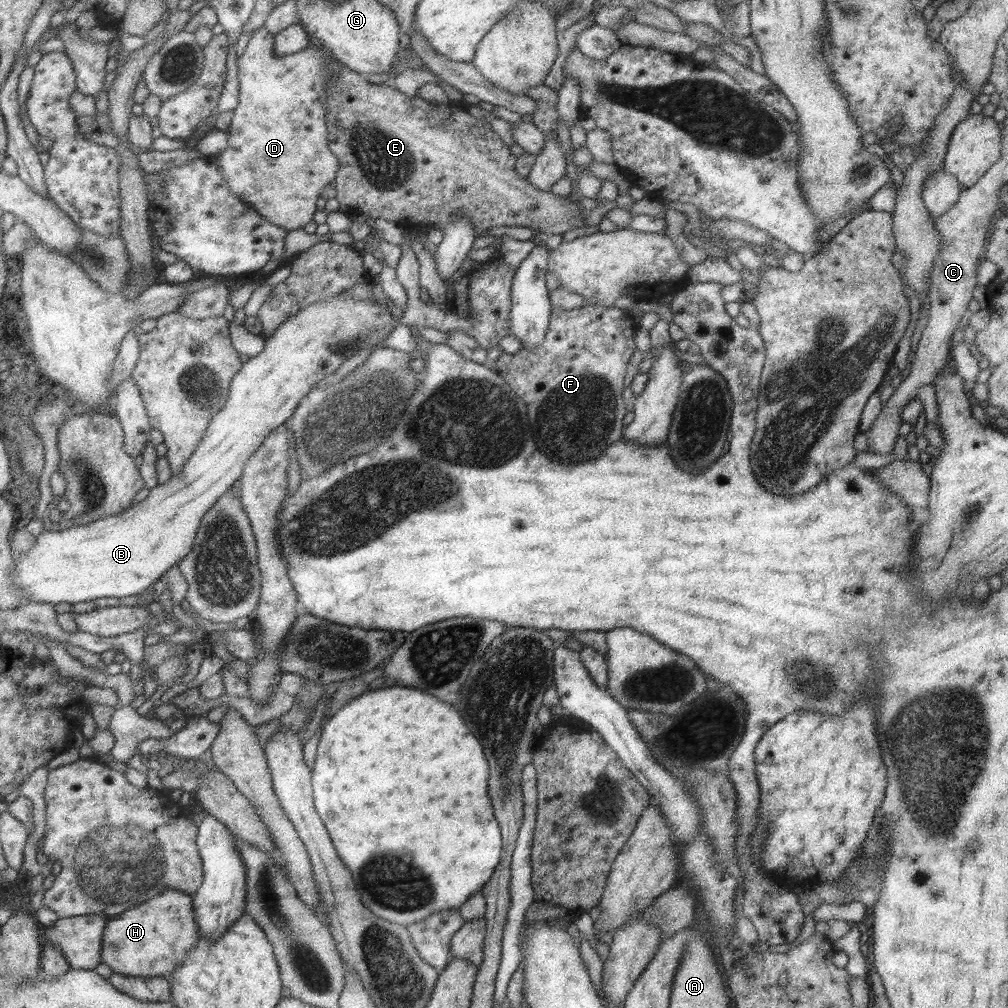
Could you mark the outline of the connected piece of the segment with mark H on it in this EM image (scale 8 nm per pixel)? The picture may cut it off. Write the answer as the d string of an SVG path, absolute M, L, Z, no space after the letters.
M168 888L146 902L109 918L100 939L100 963L109 966L112 973L169 979L199 939L193 916L193 898Z

